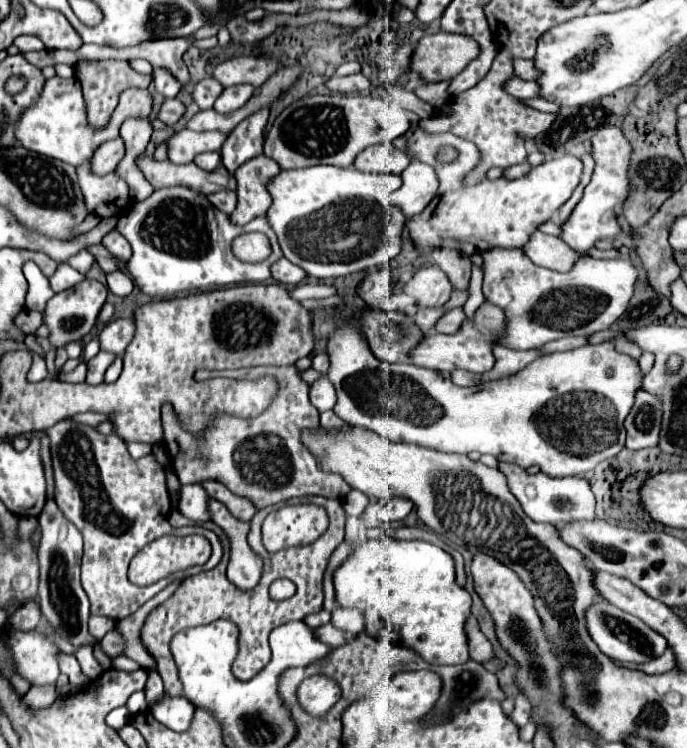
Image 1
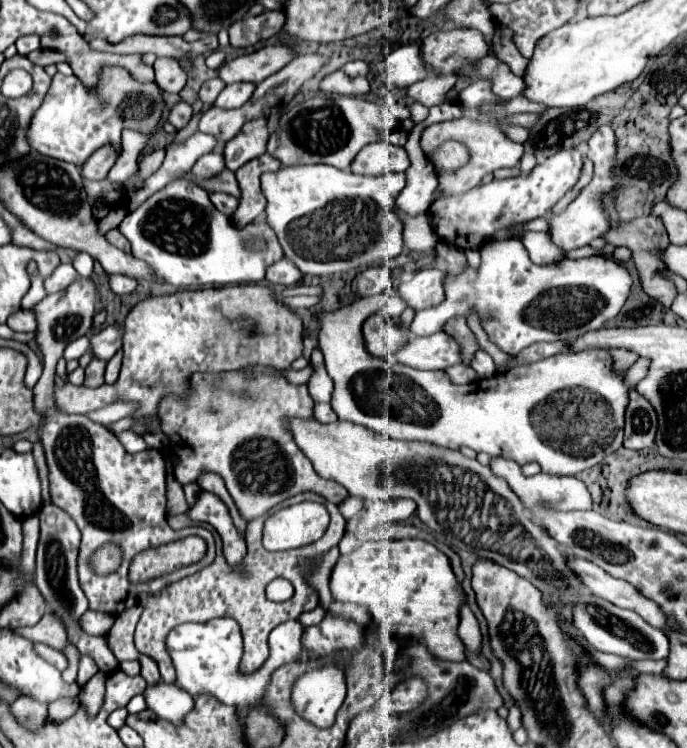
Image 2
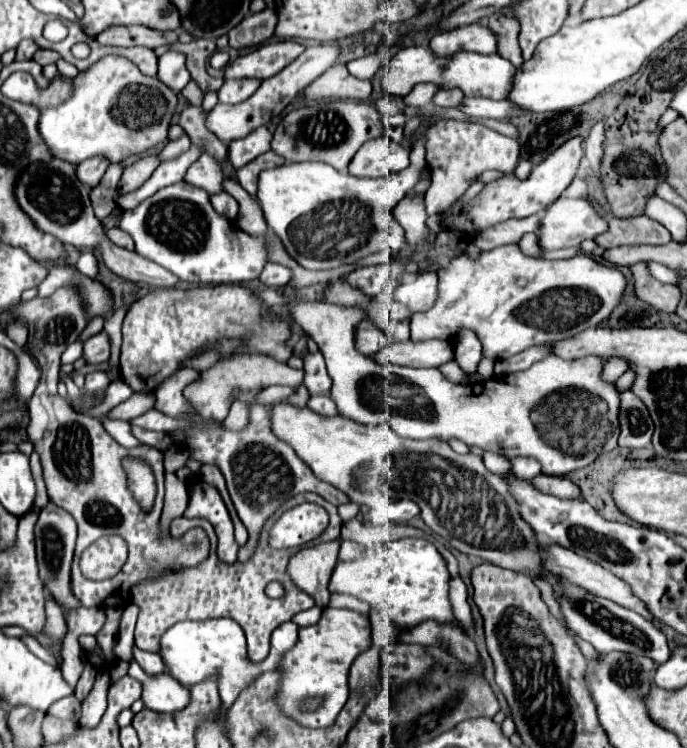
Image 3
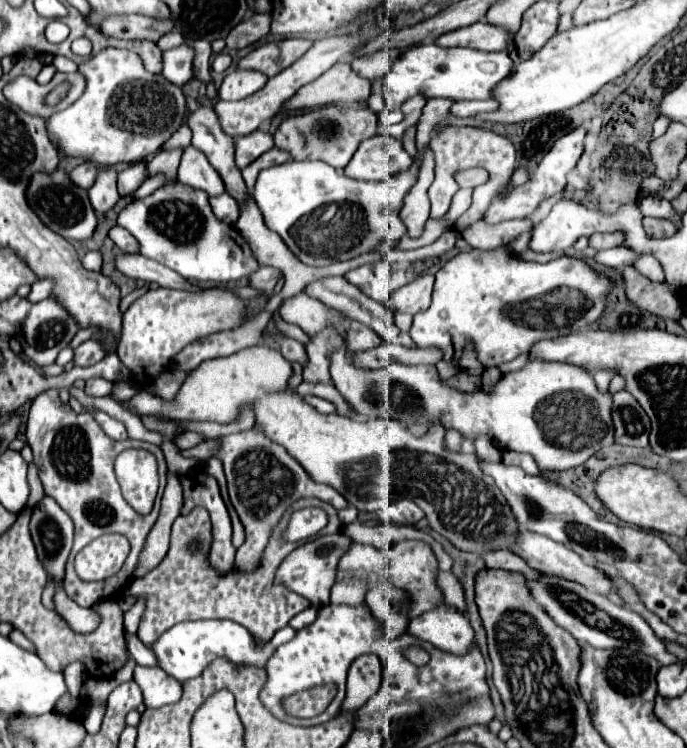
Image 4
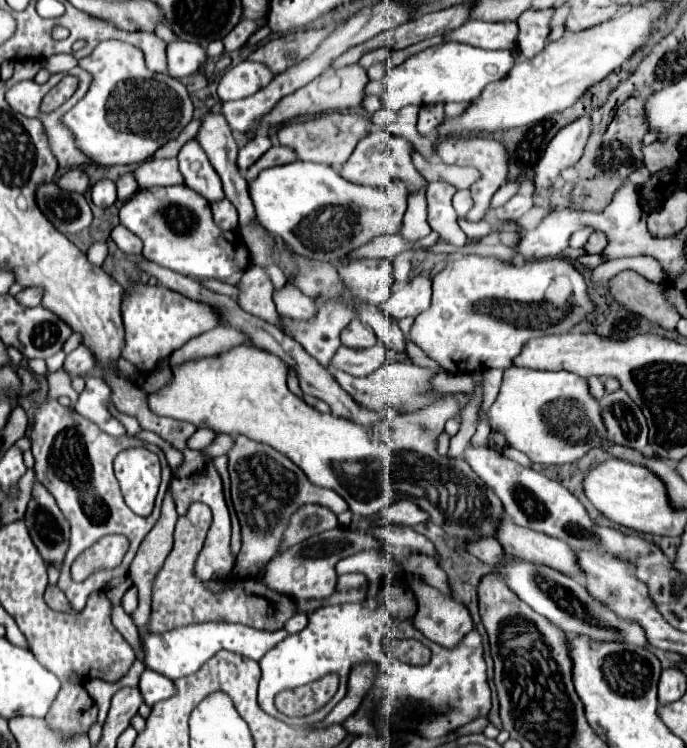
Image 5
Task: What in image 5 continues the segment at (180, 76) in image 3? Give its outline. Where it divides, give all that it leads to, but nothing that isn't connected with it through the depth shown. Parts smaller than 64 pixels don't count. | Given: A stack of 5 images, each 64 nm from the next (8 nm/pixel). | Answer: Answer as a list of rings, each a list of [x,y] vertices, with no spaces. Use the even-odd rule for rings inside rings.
[[[174,40],[168,44],[168,74],[184,78],[194,74],[206,60],[206,50],[200,44]]]

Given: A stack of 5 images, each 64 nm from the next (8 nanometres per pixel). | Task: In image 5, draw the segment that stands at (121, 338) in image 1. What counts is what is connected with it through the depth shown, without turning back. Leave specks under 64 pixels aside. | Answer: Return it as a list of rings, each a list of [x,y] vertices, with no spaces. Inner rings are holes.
[[[78,346],[74,352],[70,352],[64,360],[64,366],[62,366],[70,378],[76,378],[76,376],[86,376],[92,368],[94,368],[94,358],[90,354],[90,350],[86,346]]]

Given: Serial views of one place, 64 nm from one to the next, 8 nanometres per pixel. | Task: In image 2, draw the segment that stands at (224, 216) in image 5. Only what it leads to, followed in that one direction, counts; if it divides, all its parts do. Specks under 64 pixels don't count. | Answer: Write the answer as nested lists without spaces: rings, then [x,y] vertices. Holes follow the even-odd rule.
[[[212,192],[210,200],[216,206],[216,210],[220,210],[226,216],[232,216],[238,208],[238,198],[234,198],[230,194],[224,194],[224,192]]]

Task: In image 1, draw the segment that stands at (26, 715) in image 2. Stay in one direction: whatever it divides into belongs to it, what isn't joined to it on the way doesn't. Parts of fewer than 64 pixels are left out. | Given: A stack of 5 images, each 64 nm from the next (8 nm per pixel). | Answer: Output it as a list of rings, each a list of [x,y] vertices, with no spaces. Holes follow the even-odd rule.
[[[30,688],[24,694],[24,698],[22,698],[22,702],[26,704],[26,708],[30,708],[30,710],[44,710],[54,700],[56,700],[54,698],[54,692],[52,690],[44,690],[44,688]]]

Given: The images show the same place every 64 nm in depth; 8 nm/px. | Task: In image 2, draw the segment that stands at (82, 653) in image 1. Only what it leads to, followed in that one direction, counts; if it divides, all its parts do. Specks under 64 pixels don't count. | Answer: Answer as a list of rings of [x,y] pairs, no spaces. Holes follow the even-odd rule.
[[[82,656],[80,658],[80,670],[78,670],[78,680],[76,680],[76,684],[80,686],[80,690],[84,690],[84,686],[86,686],[86,682],[94,676],[98,672],[98,666],[96,666],[96,662],[92,662],[92,658],[88,658],[88,656]]]

